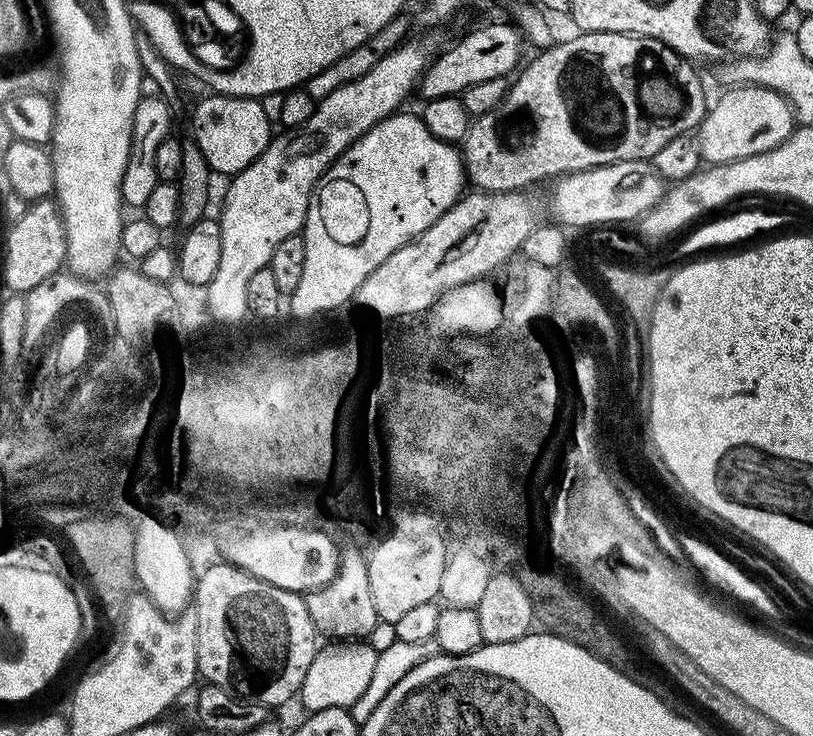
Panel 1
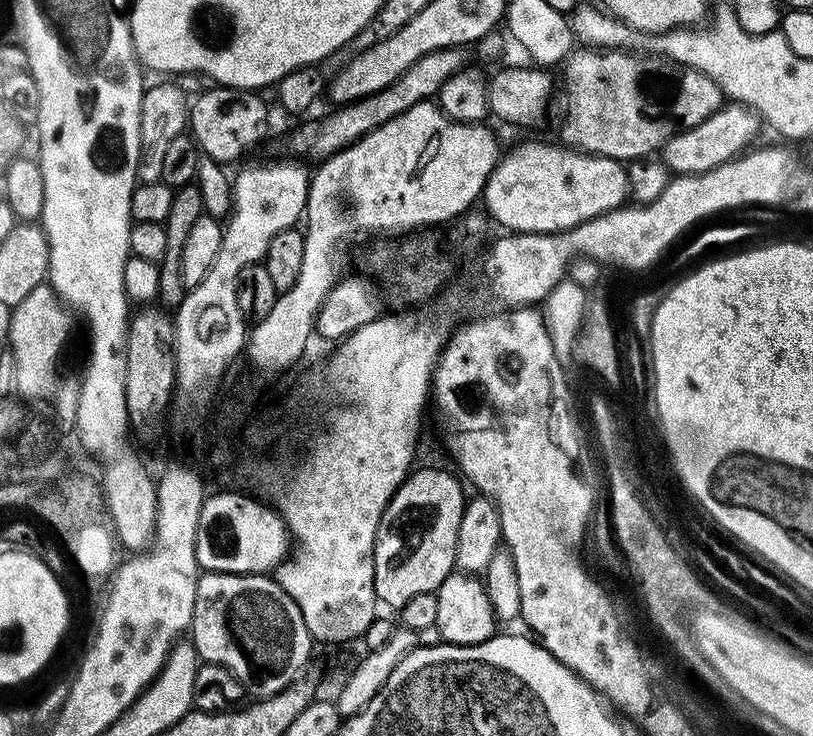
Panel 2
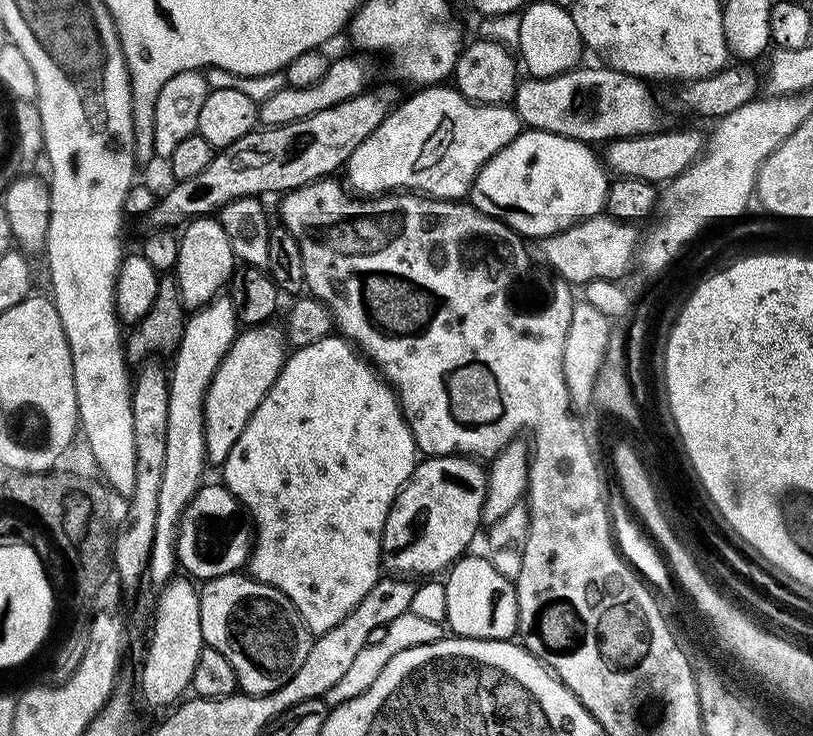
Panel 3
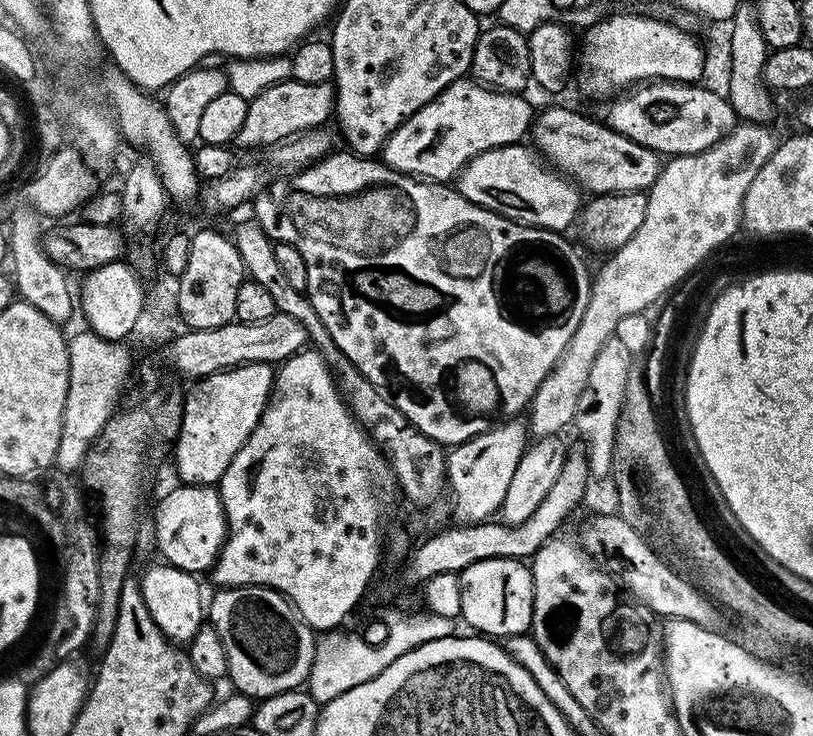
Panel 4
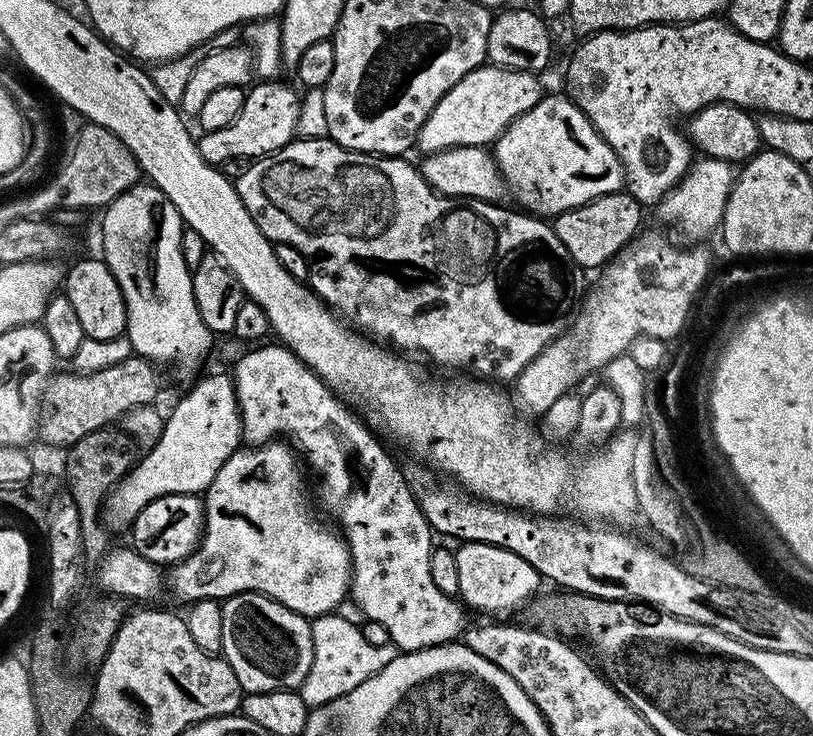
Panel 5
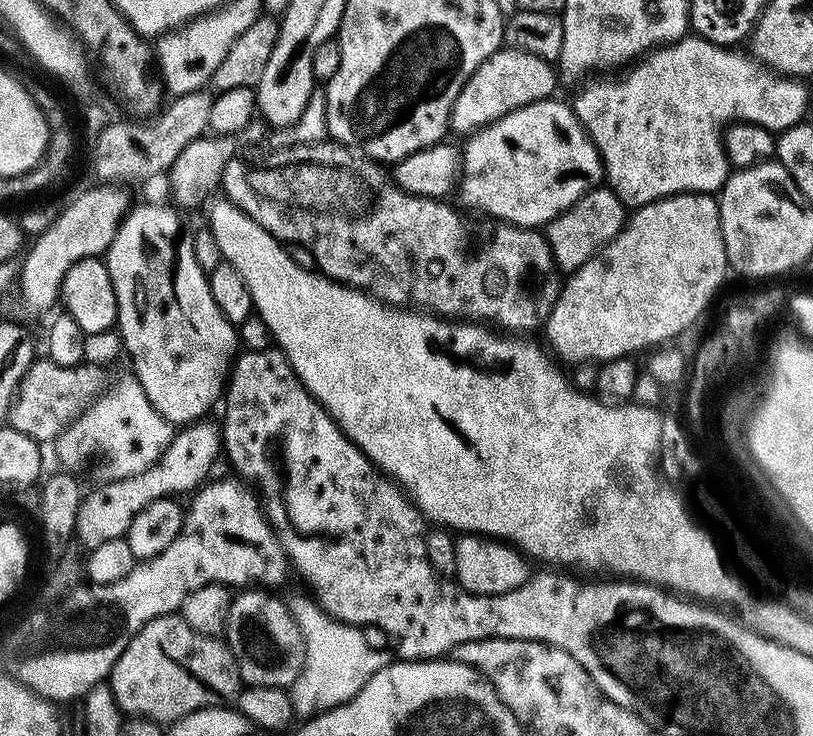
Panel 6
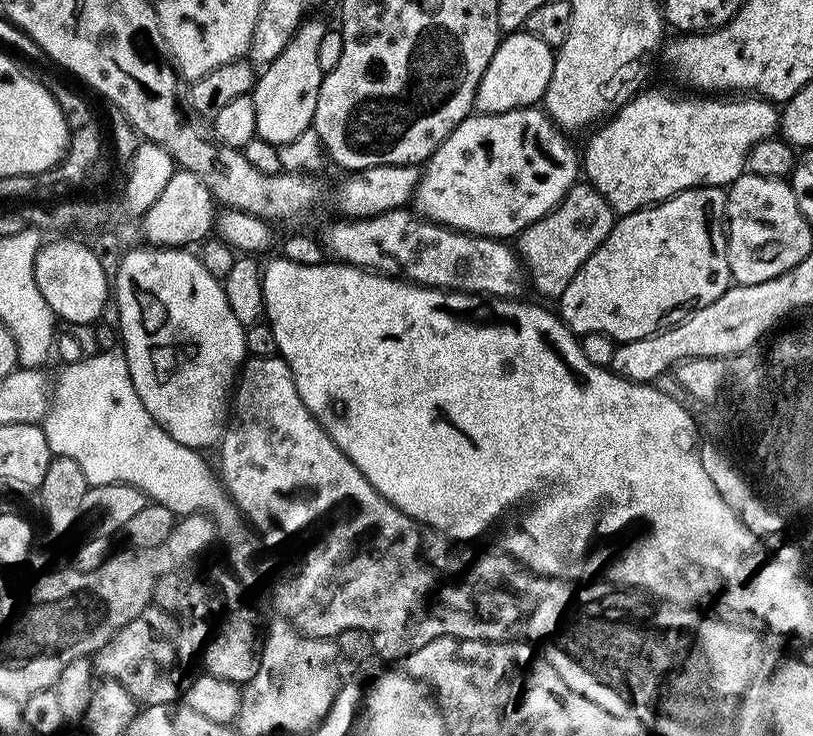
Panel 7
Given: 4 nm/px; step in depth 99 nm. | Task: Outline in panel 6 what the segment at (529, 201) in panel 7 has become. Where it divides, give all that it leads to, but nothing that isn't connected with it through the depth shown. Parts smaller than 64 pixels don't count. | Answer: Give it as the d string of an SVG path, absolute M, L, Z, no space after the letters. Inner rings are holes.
M549 98L547 100L539 100L530 106L522 106L518 110L514 110L510 114L506 114L502 118L498 118L492 124L480 128L477 132L471 133L467 137L468 140L464 144L464 152L462 148L462 159L460 162L460 170L458 173L458 193L460 192L460 200L468 208L473 208L473 213L483 214L485 217L494 220L503 220L506 224L515 224L517 228L539 229L541 226L547 226L555 216L562 214L570 206L574 206L574 202L578 202L578 198L582 198L591 188L601 187L604 180L604 164L600 161L598 150L594 146L594 142L588 137L588 131L581 126L580 120L574 114L571 103L564 104L557 98Z

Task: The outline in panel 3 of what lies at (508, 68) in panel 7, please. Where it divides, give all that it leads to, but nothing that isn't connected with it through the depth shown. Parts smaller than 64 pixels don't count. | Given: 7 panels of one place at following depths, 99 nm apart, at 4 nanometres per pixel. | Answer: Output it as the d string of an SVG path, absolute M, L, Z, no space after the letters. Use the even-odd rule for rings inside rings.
M424 86L412 97L401 99L385 118L354 150L348 159L347 183L360 194L387 194L393 190L407 190L438 200L463 201L471 193L478 170L498 150L502 150L522 131L522 123L515 107L503 104L481 104L469 100L455 86Z

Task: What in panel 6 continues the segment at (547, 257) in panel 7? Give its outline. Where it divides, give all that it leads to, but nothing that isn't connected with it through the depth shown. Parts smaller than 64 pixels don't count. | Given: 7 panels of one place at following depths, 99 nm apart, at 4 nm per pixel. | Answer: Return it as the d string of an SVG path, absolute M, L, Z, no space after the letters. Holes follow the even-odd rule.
M607 186L591 188L574 202L574 206L555 216L546 226L546 239L557 268L564 274L576 272L599 248L605 248L624 229L625 223L624 203L616 198L612 189Z

